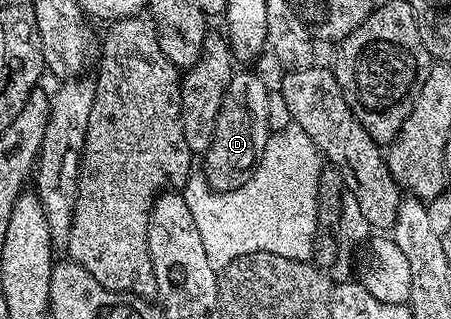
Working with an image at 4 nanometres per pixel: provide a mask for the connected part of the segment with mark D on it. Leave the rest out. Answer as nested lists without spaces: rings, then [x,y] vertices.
[[[238,70],[231,85],[227,85],[213,140],[203,156],[205,181],[214,191],[239,189],[239,185],[246,183],[257,168],[271,134],[267,121],[270,90],[270,84],[265,84],[253,71]]]

